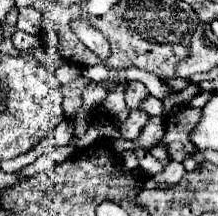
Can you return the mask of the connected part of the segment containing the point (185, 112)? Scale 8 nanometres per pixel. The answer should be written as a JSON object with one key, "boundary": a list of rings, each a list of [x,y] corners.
{"boundary":[[[178,108],[166,116],[166,134],[158,142],[158,146],[164,146],[170,160],[182,162],[188,154],[194,154],[194,146],[190,146],[190,130],[196,126],[202,110],[200,108]]]}

